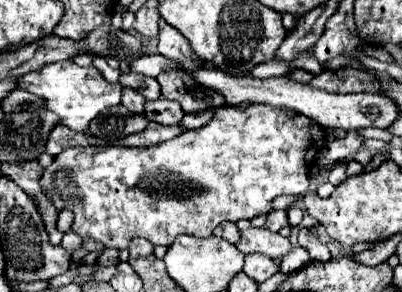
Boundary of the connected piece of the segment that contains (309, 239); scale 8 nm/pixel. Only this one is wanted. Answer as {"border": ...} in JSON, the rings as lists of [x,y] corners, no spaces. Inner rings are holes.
{"border":[[[306,228],[300,230],[298,234],[298,244],[310,254],[310,260],[314,262],[328,262],[330,260],[330,250],[326,244],[322,244],[314,234],[310,234]]]}

